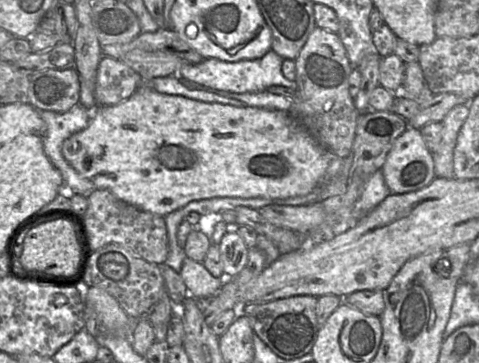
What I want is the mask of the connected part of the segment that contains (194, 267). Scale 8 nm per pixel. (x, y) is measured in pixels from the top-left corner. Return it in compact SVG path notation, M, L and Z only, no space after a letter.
M188 257L183 261L180 276L189 294L196 299L213 297L223 284L223 279L213 276L203 263Z

